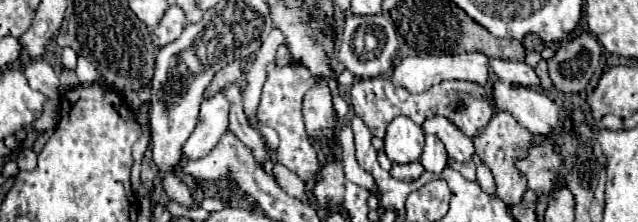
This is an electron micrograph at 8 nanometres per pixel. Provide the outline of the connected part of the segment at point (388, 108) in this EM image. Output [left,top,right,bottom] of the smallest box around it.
[350,79,394,139]

